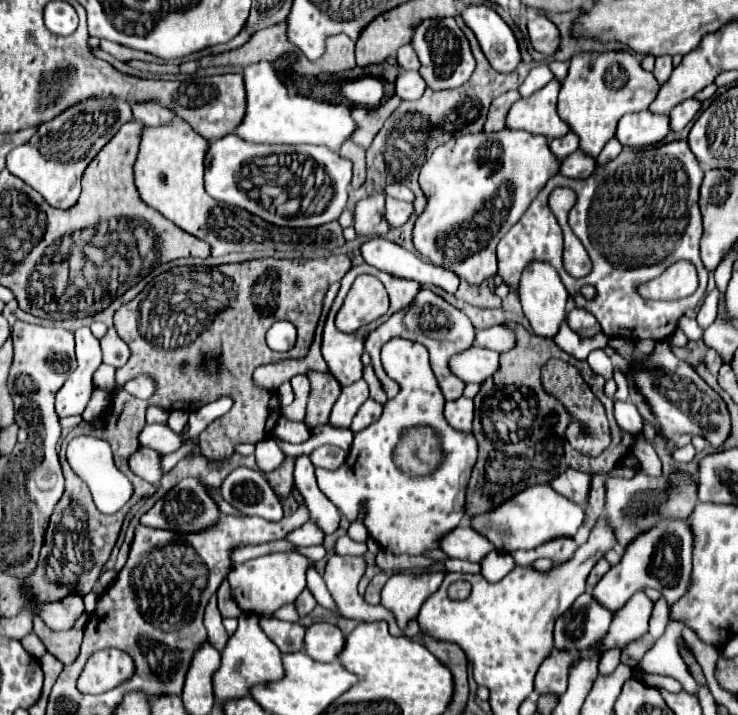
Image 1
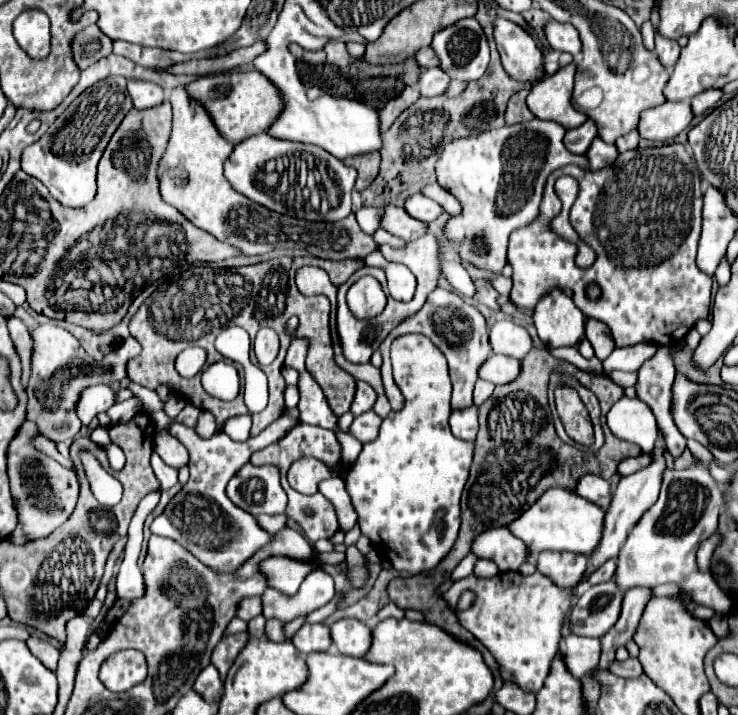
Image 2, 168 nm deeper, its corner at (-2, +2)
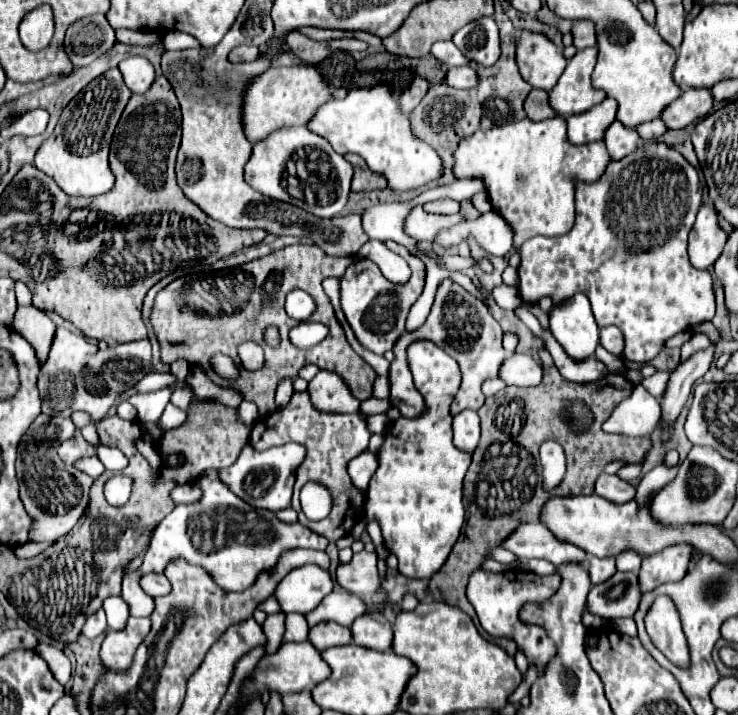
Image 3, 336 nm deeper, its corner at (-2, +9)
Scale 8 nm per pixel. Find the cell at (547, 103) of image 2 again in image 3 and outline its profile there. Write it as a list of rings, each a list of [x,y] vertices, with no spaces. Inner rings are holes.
[[[594,46],[578,50],[576,56],[568,62],[564,74],[550,94],[550,106],[560,116],[582,114],[606,98],[606,94],[602,90],[596,90],[590,80],[596,60],[598,48]]]

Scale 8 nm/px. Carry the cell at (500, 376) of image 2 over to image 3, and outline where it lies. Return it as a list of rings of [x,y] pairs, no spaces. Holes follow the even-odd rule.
[[[512,354],[504,360],[500,378],[512,386],[538,386],[542,382],[542,366],[526,354]]]

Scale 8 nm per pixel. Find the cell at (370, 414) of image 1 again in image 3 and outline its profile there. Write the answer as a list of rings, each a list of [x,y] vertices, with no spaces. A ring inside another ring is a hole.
[[[294,392],[290,402],[284,408],[276,408],[272,414],[260,416],[258,422],[252,426],[252,434],[250,434],[250,444],[256,450],[268,450],[272,446],[282,446],[286,442],[300,442],[308,448],[308,456],[304,460],[304,464],[298,468],[296,474],[296,486],[294,486],[294,500],[292,500],[292,508],[298,512],[298,522],[312,528],[314,532],[328,536],[330,542],[336,542],[338,538],[350,534],[352,526],[364,516],[364,490],[356,488],[348,476],[348,462],[362,454],[368,448],[368,440],[370,440],[370,432],[366,430],[366,422],[362,420],[360,414],[330,414],[330,412],[320,412],[314,408],[314,404],[310,402],[308,392]],[[308,480],[324,480],[324,484],[328,484],[328,488],[332,488],[332,496],[336,500],[336,504],[332,506],[332,512],[328,518],[320,520],[320,522],[310,522],[304,520],[304,514],[298,510],[298,494],[300,488],[308,482]]]

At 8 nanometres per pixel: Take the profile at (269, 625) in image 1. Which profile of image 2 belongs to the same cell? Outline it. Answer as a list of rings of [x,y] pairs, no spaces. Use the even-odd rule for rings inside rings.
[[[304,623],[300,631],[296,631],[290,639],[290,643],[302,653],[314,653],[314,651],[328,651],[332,647],[328,627],[324,623]]]

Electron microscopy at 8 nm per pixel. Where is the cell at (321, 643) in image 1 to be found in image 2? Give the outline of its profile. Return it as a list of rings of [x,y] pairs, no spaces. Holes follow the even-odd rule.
[[[340,619],[330,625],[330,639],[342,655],[364,657],[370,647],[370,637],[370,627],[358,619]]]

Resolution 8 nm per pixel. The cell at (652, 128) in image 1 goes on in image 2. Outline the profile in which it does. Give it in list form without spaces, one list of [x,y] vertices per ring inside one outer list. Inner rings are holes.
[[[664,103],[640,113],[638,133],[642,139],[668,141],[674,139],[692,121],[690,103]]]

